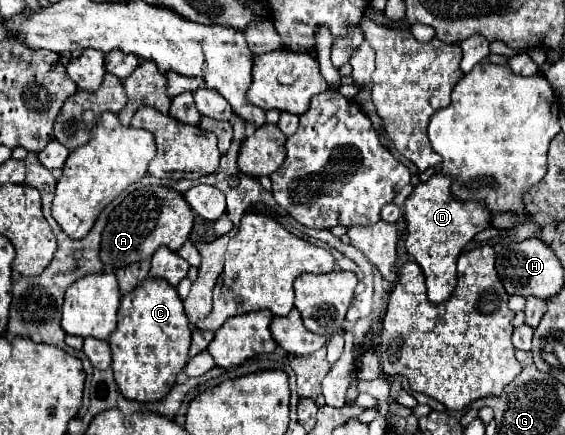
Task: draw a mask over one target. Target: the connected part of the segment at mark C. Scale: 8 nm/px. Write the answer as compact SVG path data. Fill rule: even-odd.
M147 277L139 287L135 287L135 291L123 295L119 325L109 337L115 381L121 395L139 403L161 401L175 385L177 373L189 361L187 351L191 333L183 301L167 281Z

